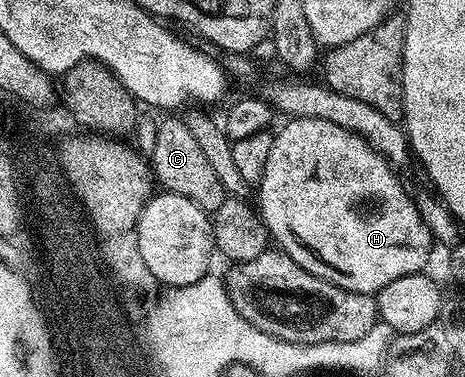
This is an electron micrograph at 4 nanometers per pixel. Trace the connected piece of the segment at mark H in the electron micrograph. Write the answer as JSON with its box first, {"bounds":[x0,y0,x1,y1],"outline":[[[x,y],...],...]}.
{"bounds":[259,117,435,295],"outline":[[[295,117],[284,123],[286,125],[281,130],[276,130],[271,155],[267,158],[267,171],[263,171],[263,179],[259,185],[259,197],[261,193],[259,212],[266,229],[269,230],[270,238],[288,257],[295,259],[295,263],[299,263],[299,267],[311,271],[311,275],[319,275],[319,279],[327,279],[327,283],[335,283],[335,287],[343,287],[347,291],[375,295],[383,287],[387,287],[387,283],[395,283],[395,279],[403,279],[403,275],[422,272],[426,268],[424,265],[429,261],[429,252],[435,249],[435,242],[427,223],[423,223],[423,219],[419,215],[417,204],[414,203],[408,192],[405,194],[400,179],[393,174],[394,166],[384,157],[379,156],[362,137],[339,127],[339,123],[327,123],[327,119],[318,117]]]}

